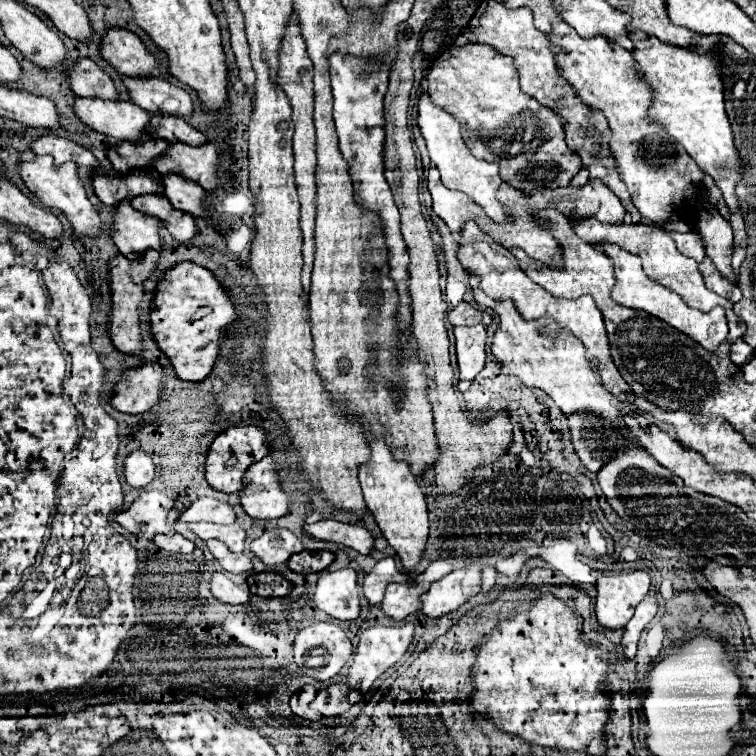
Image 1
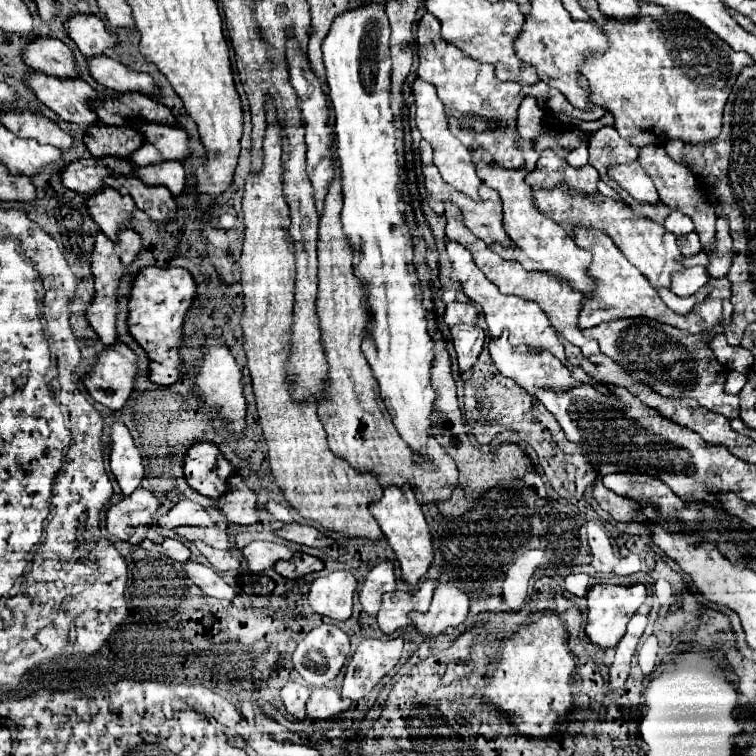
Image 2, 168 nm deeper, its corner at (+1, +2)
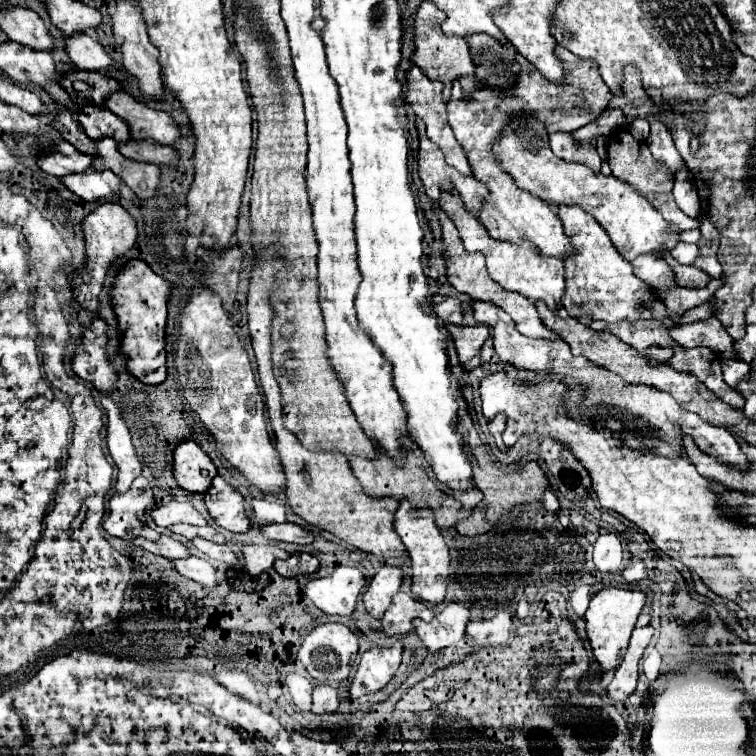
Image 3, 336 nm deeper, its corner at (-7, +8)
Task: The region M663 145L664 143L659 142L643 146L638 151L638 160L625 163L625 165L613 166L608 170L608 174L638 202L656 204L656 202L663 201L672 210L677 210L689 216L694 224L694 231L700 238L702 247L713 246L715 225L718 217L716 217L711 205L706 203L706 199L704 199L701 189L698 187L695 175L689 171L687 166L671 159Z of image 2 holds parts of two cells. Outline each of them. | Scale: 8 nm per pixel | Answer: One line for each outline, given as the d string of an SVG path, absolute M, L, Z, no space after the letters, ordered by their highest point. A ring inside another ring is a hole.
M659 142L649 144L649 146L643 146L638 151L639 156L637 161L639 161L639 165L642 166L644 172L648 174L648 177L655 184L660 201L663 201L672 210L682 212L682 214L691 218L694 224L694 231L698 234L700 244L702 244L703 248L713 246L715 240L715 225L718 217L716 217L711 205L706 203L706 199L704 199L701 189L698 187L695 175L689 171L687 166L671 159L665 151L665 148L663 148L663 145L664 143Z
M639 161L613 166L608 170L608 174L638 202L656 204L660 201L655 184L639 165Z

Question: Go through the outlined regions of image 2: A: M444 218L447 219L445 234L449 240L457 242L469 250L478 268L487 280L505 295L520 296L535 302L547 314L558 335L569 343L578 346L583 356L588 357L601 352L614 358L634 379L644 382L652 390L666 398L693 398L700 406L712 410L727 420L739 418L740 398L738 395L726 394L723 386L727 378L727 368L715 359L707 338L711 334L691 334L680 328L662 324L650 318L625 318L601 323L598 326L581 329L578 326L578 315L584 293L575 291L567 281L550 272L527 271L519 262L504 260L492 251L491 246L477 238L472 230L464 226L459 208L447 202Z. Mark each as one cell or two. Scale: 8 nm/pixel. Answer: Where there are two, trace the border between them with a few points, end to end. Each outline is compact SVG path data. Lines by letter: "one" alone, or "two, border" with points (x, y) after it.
A: two, border (583, 330), (582, 333), (586, 337), (594, 339), (598, 343), (600, 351)

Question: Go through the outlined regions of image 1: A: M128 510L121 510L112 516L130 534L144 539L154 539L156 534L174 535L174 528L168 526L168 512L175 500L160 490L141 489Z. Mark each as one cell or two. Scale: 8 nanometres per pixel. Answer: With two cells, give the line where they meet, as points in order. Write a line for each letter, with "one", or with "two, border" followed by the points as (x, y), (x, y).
A: one

